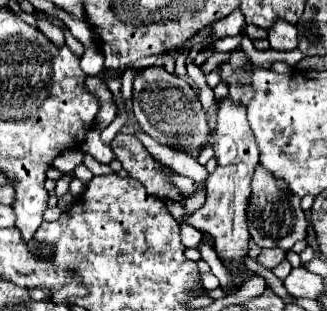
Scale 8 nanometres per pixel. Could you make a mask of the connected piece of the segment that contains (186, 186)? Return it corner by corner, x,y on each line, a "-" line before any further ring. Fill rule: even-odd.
172,174
170,178
174,180
174,184
178,184
178,188
180,188
180,192
182,192
182,194
186,194
186,196
192,196
192,194
196,192
196,184
194,184
190,178
186,178
186,176
180,176
180,174

